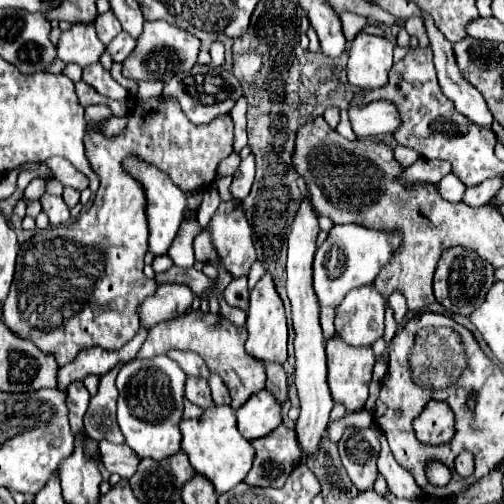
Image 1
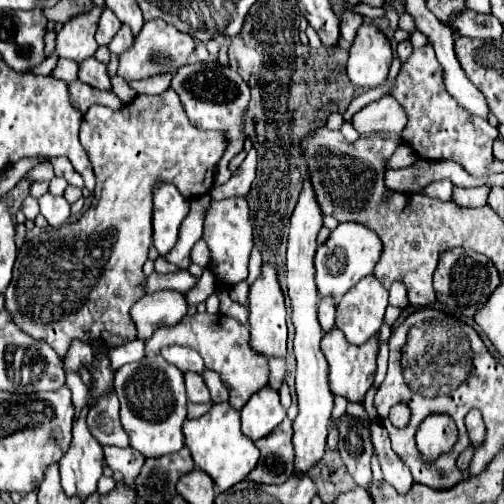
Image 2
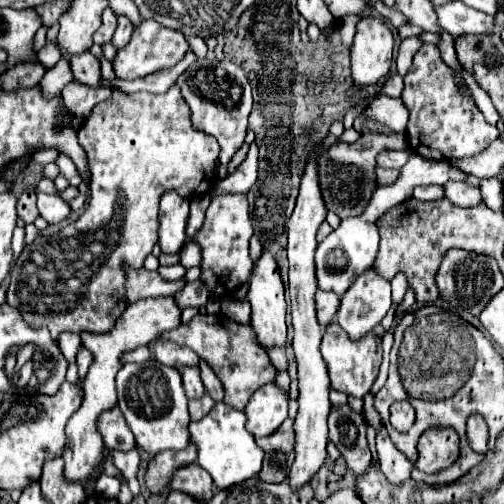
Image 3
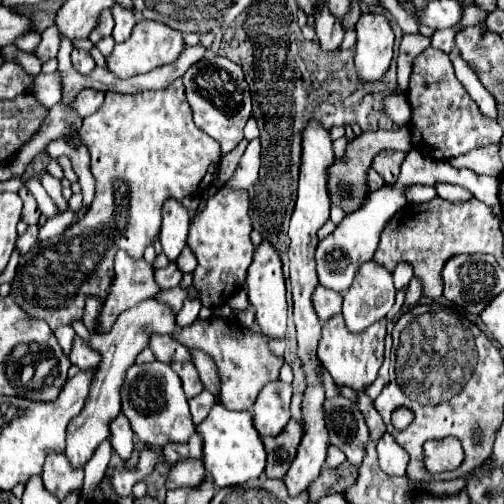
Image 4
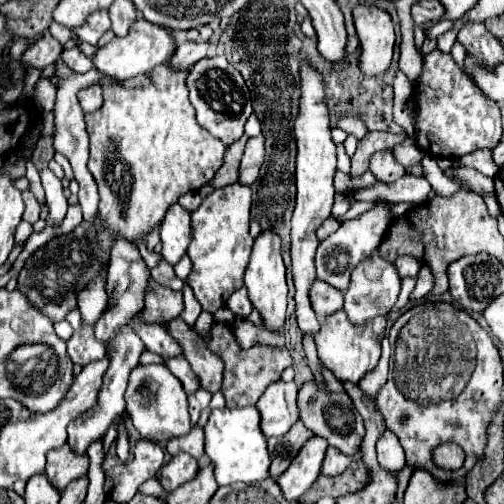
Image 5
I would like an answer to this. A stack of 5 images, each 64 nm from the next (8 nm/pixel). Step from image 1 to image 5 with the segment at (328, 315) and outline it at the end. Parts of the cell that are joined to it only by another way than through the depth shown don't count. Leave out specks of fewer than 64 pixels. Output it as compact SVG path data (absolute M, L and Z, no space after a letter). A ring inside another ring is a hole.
M314 280L312 282L312 288L310 288L310 302L312 302L312 308L318 316L318 320L322 322L328 314L336 312L336 310L342 310L342 292L332 288L330 284L322 282L322 280Z

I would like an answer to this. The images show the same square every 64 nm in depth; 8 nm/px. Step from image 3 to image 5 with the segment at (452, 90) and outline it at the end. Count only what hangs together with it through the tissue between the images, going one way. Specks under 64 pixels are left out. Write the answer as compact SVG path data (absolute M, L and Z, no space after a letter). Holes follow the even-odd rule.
M434 50L424 56L424 70L414 86L418 106L416 144L432 156L462 158L480 148L494 148L500 142L500 108L494 100L482 96L480 88L464 76L452 54Z

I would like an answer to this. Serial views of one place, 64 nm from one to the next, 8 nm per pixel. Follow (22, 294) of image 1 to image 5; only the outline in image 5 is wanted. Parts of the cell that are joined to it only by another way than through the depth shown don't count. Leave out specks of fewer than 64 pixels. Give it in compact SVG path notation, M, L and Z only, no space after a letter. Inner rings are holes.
M170 62L160 64L154 68L154 72L148 74L150 84L140 88L126 88L120 84L120 80L110 78L104 80L104 104L92 114L86 114L86 130L90 136L90 158L88 158L88 170L92 172L98 192L100 192L100 222L88 224L82 222L80 228L76 228L70 234L64 234L52 242L48 242L44 248L40 248L32 258L26 262L24 270L18 276L18 290L32 300L32 304L46 314L52 322L64 320L70 310L76 308L76 294L90 284L90 280L100 272L102 262L108 260L108 252L112 246L112 234L118 234L134 242L136 238L146 236L150 230L154 230L166 210L186 192L198 190L200 186L208 184L218 168L224 164L226 146L216 140L208 130L200 128L194 118L194 108L188 100L188 88L186 88L186 76L188 70L172 70Z

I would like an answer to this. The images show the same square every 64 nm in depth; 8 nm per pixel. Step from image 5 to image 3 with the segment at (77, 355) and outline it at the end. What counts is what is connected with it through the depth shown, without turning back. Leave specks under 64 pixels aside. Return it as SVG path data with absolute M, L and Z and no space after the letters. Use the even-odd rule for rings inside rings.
M82 346L82 348L78 350L78 356L76 356L76 364L78 364L78 374L80 374L80 378L82 378L82 380L86 378L88 368L90 368L92 360L94 360L92 352L90 352L90 350L86 350L86 348Z

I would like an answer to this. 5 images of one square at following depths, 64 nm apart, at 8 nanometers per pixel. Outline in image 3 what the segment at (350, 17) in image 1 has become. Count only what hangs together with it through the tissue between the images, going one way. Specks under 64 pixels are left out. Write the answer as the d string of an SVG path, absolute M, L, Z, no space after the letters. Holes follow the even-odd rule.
M350 15L341 19L338 33L344 45L350 47L353 43L353 38L356 33L356 24L360 20L358 15Z

